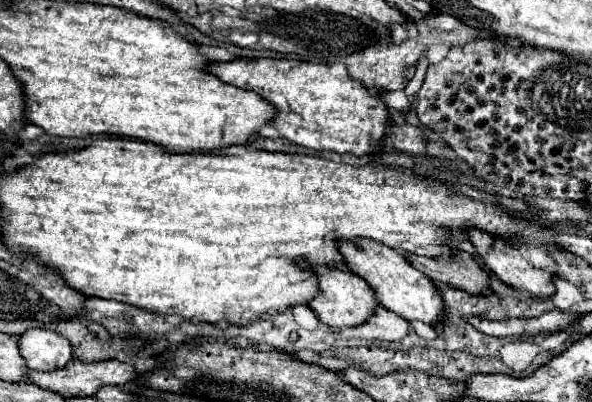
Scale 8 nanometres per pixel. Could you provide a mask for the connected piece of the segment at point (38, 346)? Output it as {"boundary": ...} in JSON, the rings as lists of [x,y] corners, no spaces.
{"boundary":[[[28,329],[20,335],[18,349],[28,369],[52,371],[72,359],[72,345],[48,329]]]}

